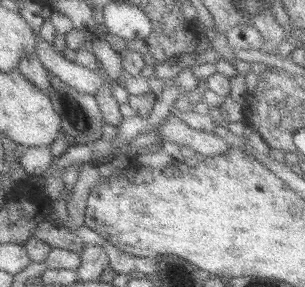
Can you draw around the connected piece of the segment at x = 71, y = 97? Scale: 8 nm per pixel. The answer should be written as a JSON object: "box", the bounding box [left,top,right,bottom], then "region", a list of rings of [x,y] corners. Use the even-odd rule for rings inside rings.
{"box":[45,74,104,144],"region":[[[48,74],[48,79],[50,90],[45,94],[47,94],[51,106],[59,115],[62,132],[72,136],[79,144],[87,144],[99,139],[104,120],[101,118],[95,99],[91,95],[79,94],[76,90],[63,84],[58,78],[52,76],[52,74]]]}

